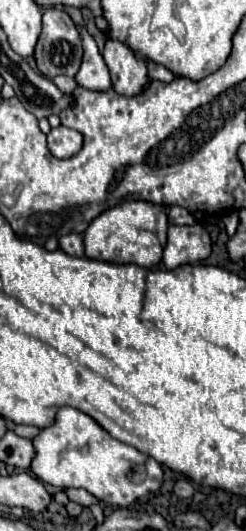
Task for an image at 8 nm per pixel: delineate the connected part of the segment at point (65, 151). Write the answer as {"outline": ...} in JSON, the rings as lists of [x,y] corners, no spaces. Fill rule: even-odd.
{"outline":[[[64,125],[52,129],[48,135],[48,149],[54,157],[58,159],[66,159],[66,157],[72,157],[76,155],[76,151],[80,151],[80,133],[78,131],[72,131]]]}

